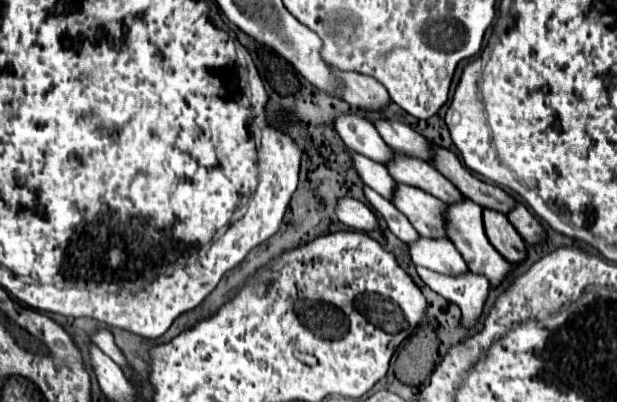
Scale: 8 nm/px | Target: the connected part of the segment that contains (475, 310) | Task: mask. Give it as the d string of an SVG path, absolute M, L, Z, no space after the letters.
M416 268L422 282L432 288L436 294L460 306L462 324L472 326L483 313L485 300L489 293L489 282L483 275L474 272L464 272L460 276L434 274L428 268Z

